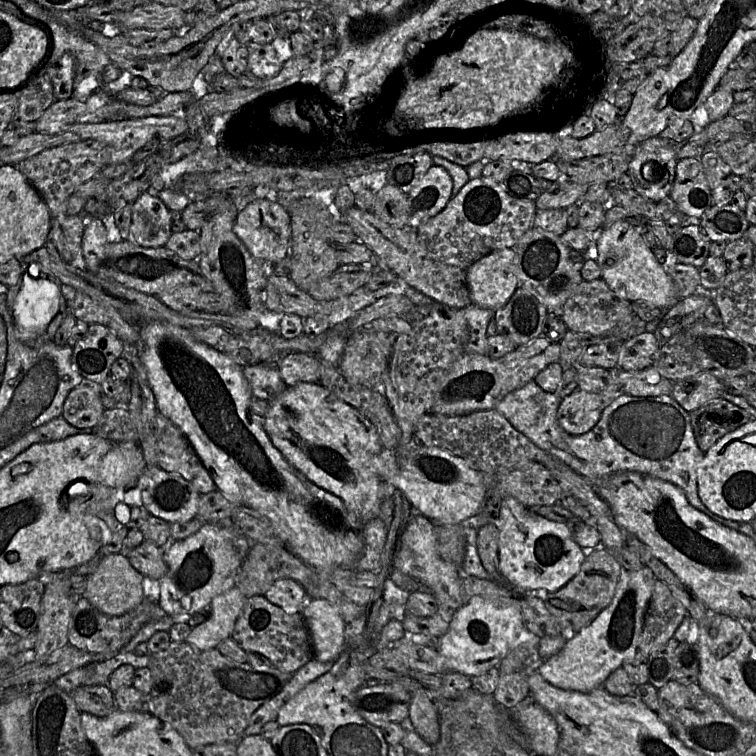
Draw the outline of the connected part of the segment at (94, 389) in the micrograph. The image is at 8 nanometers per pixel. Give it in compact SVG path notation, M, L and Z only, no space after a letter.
M83 379L68 394L62 410L63 418L79 429L92 429L101 419L105 408L101 399L101 385Z

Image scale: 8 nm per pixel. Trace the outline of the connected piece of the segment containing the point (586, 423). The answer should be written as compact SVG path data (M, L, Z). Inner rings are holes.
M579 389L561 399L557 422L570 435L585 434L598 423L603 410L609 404L601 394Z

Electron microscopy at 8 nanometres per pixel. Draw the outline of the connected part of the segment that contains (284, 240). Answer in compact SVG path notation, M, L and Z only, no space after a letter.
M267 198L250 201L238 212L234 222L234 232L250 253L268 267L290 254L291 216L289 211L276 201Z

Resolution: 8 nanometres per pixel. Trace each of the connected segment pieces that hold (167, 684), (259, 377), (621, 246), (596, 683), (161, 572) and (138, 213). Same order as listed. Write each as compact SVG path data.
M185 641L171 642L166 649L149 655L148 668L152 675L150 711L172 725L192 750L217 742L238 743L253 713L280 693L293 675L290 672L281 672L275 667L257 671L247 662L236 662L222 655L216 648L200 650Z
M256 364L243 367L243 374L250 384L252 396L264 400L272 400L287 385L283 382L276 366Z
M618 221L596 234L597 262L602 279L622 298L630 302L643 301L669 309L679 300L671 276L657 261L638 230L626 221Z
M646 566L636 571L624 570L611 603L594 620L576 633L571 633L564 647L538 663L537 671L554 687L576 692L590 692L603 686L607 677L621 667L638 650L644 617L656 578Z
M146 541L128 552L127 558L143 576L157 581L166 574L168 569L163 549Z
M145 191L132 203L130 238L142 247L163 247L173 233L172 221L165 203Z

